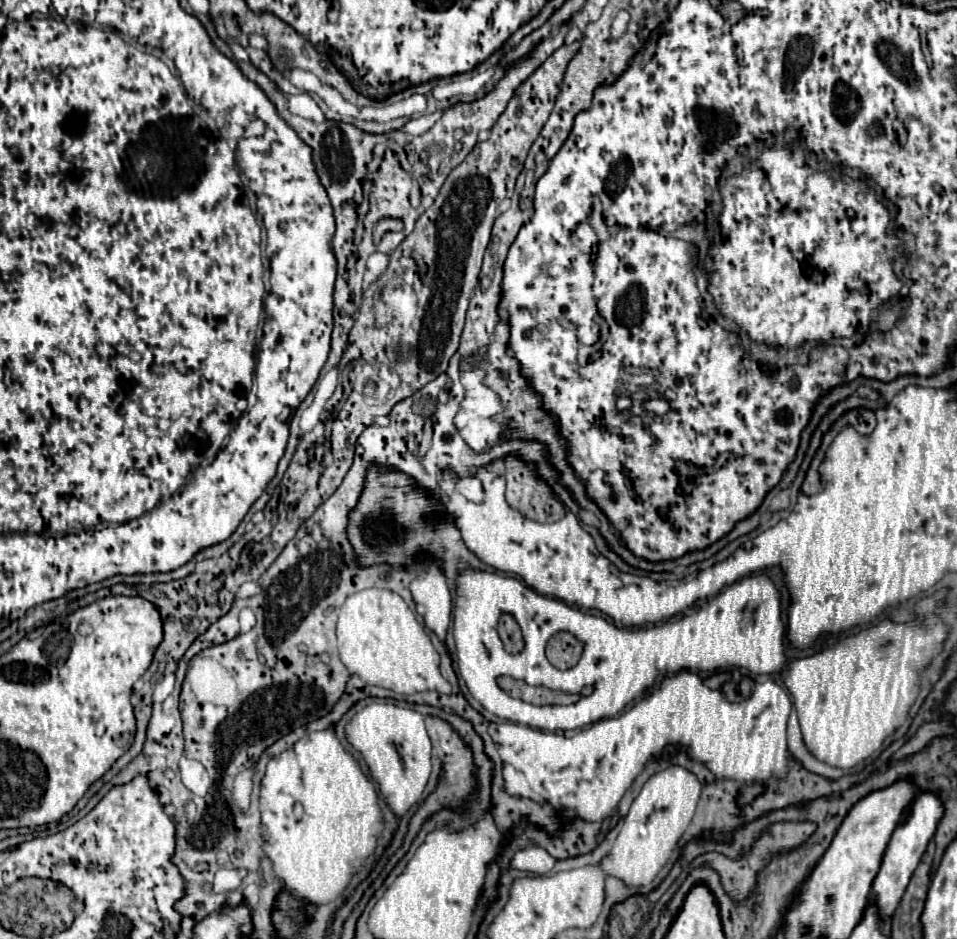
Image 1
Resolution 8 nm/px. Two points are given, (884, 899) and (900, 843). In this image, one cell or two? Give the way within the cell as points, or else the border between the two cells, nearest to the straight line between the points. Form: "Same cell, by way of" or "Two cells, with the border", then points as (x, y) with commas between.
Same cell, by way of (894, 872)

